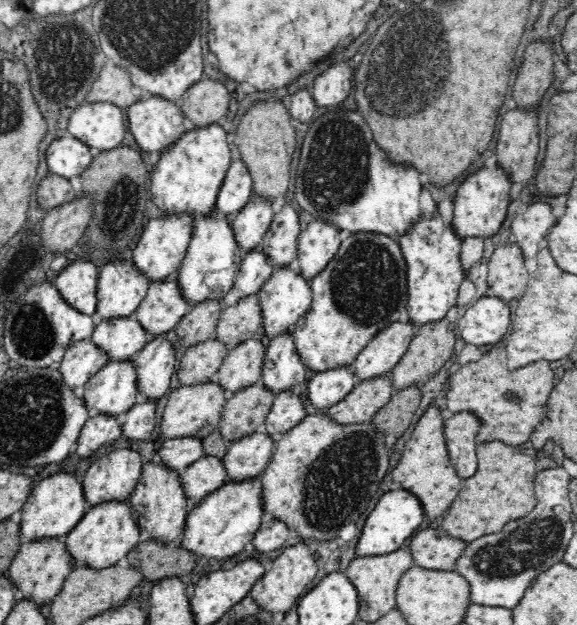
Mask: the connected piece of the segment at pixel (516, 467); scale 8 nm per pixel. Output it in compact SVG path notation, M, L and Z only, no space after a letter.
M490 441L478 447L480 467L474 477L466 479L460 495L446 511L440 530L446 531L445 534L450 537L472 541L478 539L480 535L500 531L504 523L520 519L536 507L536 495L534 495L536 461L518 451L521 450L501 441Z

